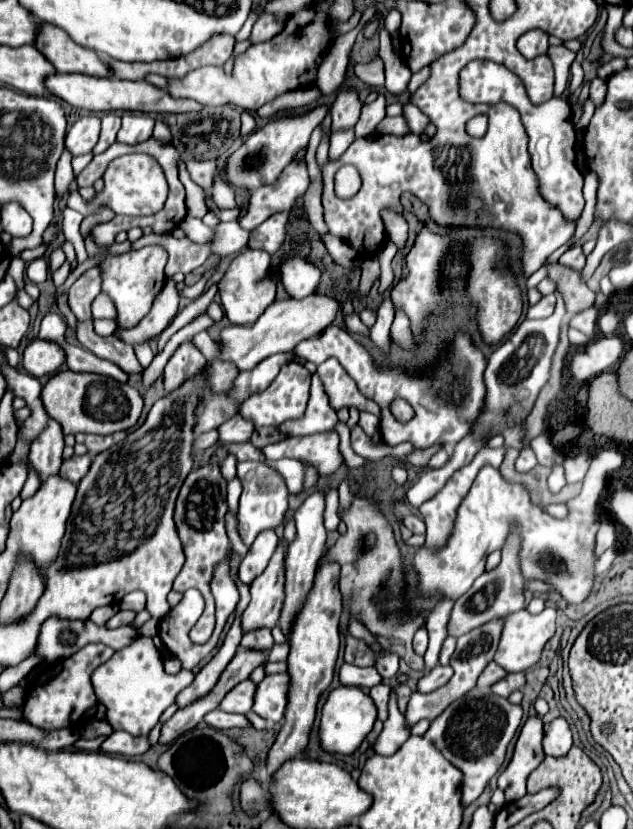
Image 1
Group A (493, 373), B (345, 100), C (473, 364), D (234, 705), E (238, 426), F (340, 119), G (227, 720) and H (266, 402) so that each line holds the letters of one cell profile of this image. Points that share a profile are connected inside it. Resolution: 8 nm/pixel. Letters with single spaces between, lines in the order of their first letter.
A
B F
C
D
E
G
H

